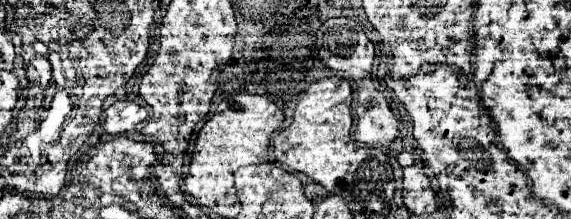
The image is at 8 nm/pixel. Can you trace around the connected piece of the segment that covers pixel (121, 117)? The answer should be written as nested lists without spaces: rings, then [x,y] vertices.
[[[120,100],[106,110],[104,130],[108,134],[122,134],[122,132],[132,130],[136,124],[144,122],[146,118],[148,118],[148,112],[144,106],[132,100]]]

